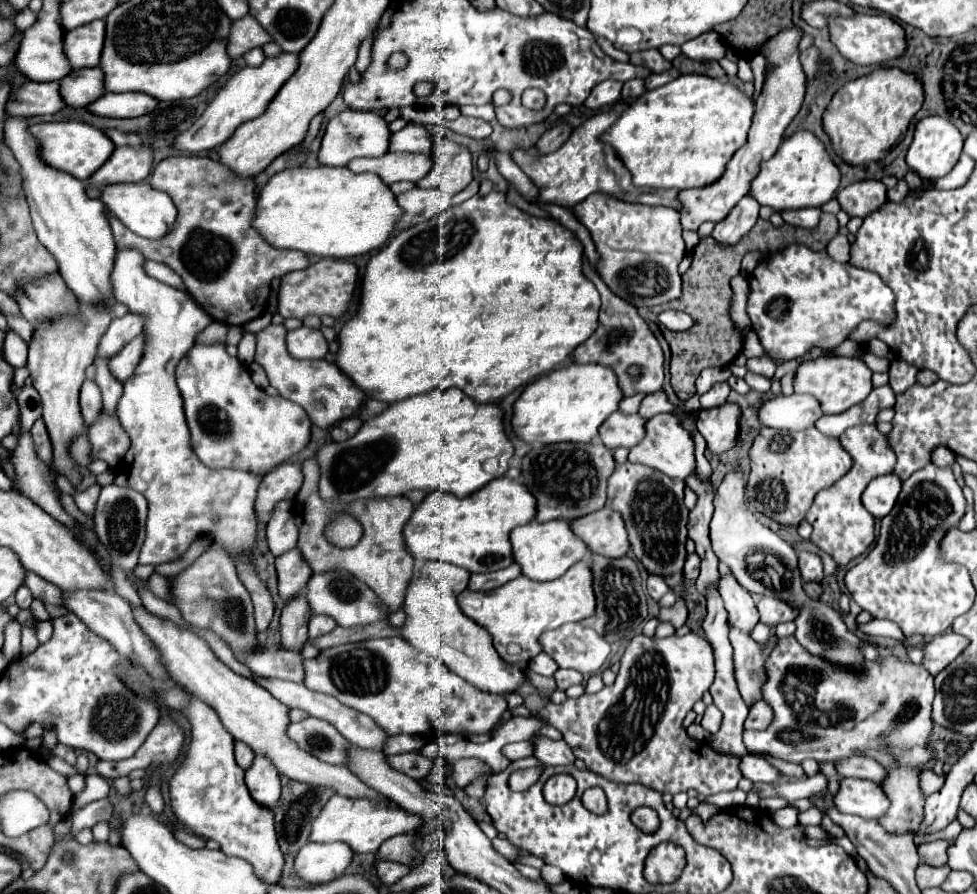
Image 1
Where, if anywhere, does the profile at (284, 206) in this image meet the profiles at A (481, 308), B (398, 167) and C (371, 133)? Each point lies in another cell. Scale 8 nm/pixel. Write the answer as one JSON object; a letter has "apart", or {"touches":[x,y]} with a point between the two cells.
{"A":{"touches":[385,245]},"B":{"touches":[370,173]},"C":{"touches":[331,166]}}

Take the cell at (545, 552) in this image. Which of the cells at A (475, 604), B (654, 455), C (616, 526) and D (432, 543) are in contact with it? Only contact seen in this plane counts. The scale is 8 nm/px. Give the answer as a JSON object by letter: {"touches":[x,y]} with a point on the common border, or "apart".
{"A":{"touches":[554,578]},"B":"apart","C":{"touches":[578,537]},"D":{"touches":[509,538]}}

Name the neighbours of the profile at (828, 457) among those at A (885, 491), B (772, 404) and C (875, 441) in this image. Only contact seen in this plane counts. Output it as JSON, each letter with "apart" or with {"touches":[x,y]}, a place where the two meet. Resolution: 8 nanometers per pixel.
{"A":"apart","B":{"touches":[787,429]},"C":{"touches":[837,479]}}

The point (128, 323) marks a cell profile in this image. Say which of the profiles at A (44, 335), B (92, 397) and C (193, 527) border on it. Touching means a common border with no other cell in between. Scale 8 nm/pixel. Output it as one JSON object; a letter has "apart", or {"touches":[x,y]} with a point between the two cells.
{"A":{"touches":[102,336]},"B":"apart","C":{"touches":[142,315]}}

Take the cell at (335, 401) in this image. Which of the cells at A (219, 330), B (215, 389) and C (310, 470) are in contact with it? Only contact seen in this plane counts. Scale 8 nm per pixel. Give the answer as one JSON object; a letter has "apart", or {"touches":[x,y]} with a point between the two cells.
{"A":"apart","B":{"touches":[299,406]},"C":"apart"}

